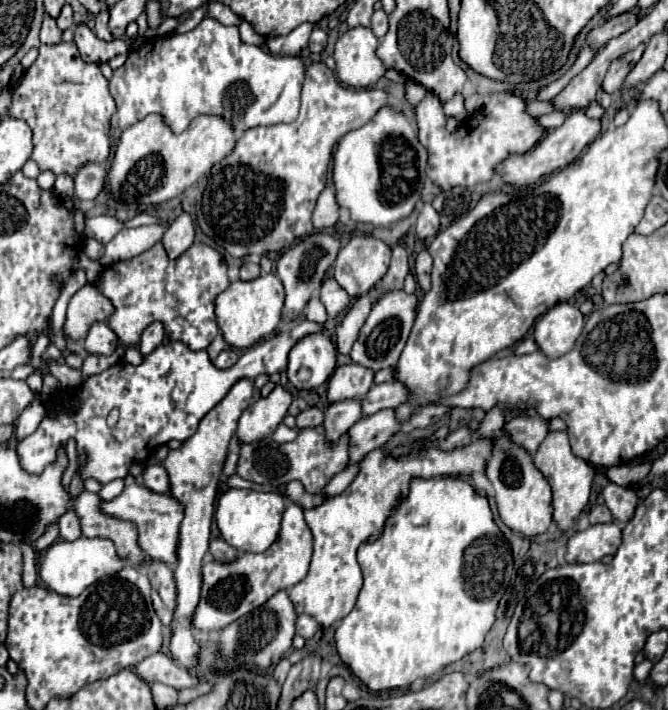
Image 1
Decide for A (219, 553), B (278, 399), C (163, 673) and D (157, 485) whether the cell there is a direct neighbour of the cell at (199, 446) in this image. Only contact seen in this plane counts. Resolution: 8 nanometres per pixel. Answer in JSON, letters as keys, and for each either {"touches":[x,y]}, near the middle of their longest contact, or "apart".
{"A":{"touches":[208,547]},"B":{"touches":[241,413]},"C":{"touches":[177,663]},"D":{"touches":[167,476]}}

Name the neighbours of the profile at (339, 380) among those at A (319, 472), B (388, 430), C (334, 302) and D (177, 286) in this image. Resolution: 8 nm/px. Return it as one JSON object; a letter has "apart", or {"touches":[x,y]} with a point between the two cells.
{"A":"apart","B":"apart","C":"apart","D":"apart"}

